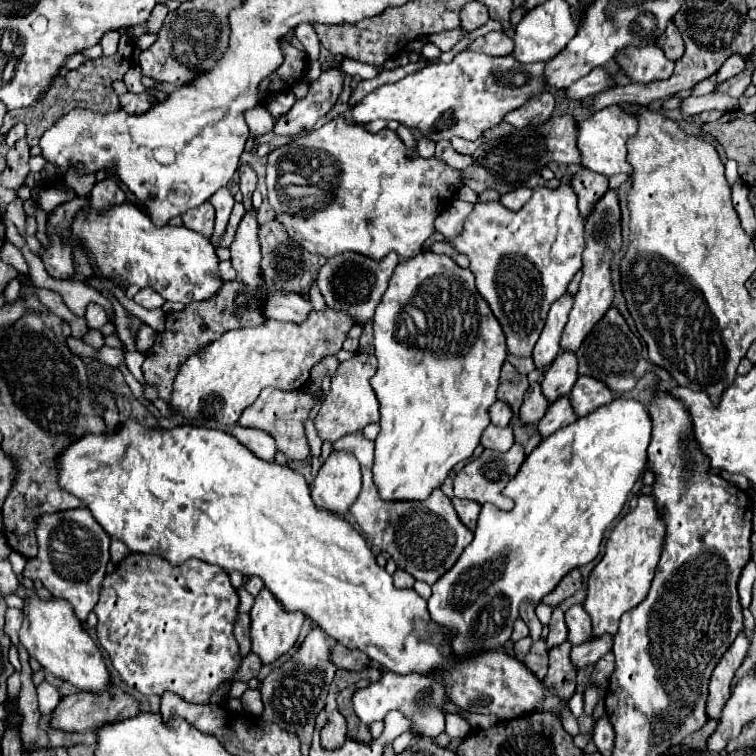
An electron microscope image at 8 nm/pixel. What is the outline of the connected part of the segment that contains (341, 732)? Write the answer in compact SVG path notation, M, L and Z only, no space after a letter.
M332 685L324 707L324 711L328 713L328 723L322 729L322 741L320 741L324 749L338 749L347 739L347 723L336 707L336 695L338 695L338 687Z

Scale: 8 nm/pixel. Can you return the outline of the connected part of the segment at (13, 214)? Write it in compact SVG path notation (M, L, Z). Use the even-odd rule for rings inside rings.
M14 199L10 205L8 205L8 209L6 209L6 215L4 215L6 219L10 219L16 227L18 227L18 231L24 235L26 233L26 215L24 215L24 209L22 209L22 201L20 199Z

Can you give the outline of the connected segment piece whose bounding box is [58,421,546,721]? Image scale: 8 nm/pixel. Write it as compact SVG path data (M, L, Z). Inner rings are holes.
M128 421L124 427L116 429L114 433L104 433L104 435L86 435L86 439L80 439L78 443L70 445L62 459L58 459L58 479L62 483L62 487L66 491L70 491L72 495L76 495L78 499L82 499L86 503L86 507L92 511L94 519L102 525L102 529L110 535L116 537L120 541L124 541L128 545L128 549L132 553L144 553L144 555L160 555L162 559L166 559L170 565L180 565L186 559L200 559L204 563L210 565L218 565L222 567L226 573L232 571L240 571L244 577L260 577L264 587L276 597L276 601L282 605L284 611L288 613L304 613L306 617L310 617L320 629L324 629L332 639L336 639L338 643L342 643L348 649L358 649L362 653L366 653L372 661L376 661L382 669L394 671L398 675L406 675L406 673L420 673L420 675L432 675L438 681L446 681L446 699L454 705L458 705L464 711L470 713L492 713L502 721L520 717L520 715L528 715L536 711L536 703L542 701L542 691L546 689L544 683L540 679L536 679L530 671L526 671L524 663L516 661L514 657L506 655L504 651L480 651L480 653L472 653L472 657L468 655L468 659L464 657L464 661L454 657L454 651L450 651L450 641L452 635L448 633L446 627L442 627L438 631L438 625L430 619L428 609L426 609L426 601L414 591L414 589L396 589L392 583L392 575L388 575L384 571L384 567L378 567L376 557L372 555L372 551L366 547L366 541L362 539L362 535L358 531L354 531L354 527L342 519L340 515L332 513L332 511L322 511L314 505L312 497L310 497L310 489L306 487L306 479L302 475L298 475L296 471L292 471L286 465L278 465L276 461L262 461L256 455L252 455L252 451L246 451L246 447L242 447L242 443L238 443L232 435L218 431L218 429L206 429L206 427L176 427L170 431L144 431L136 421Z

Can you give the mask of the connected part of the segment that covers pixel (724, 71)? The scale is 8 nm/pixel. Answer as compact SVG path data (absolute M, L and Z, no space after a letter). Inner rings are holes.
M732 55L730 59L726 59L726 63L716 73L716 83L722 83L722 81L738 75L738 71L742 71L742 69L744 69L744 59L740 55Z

